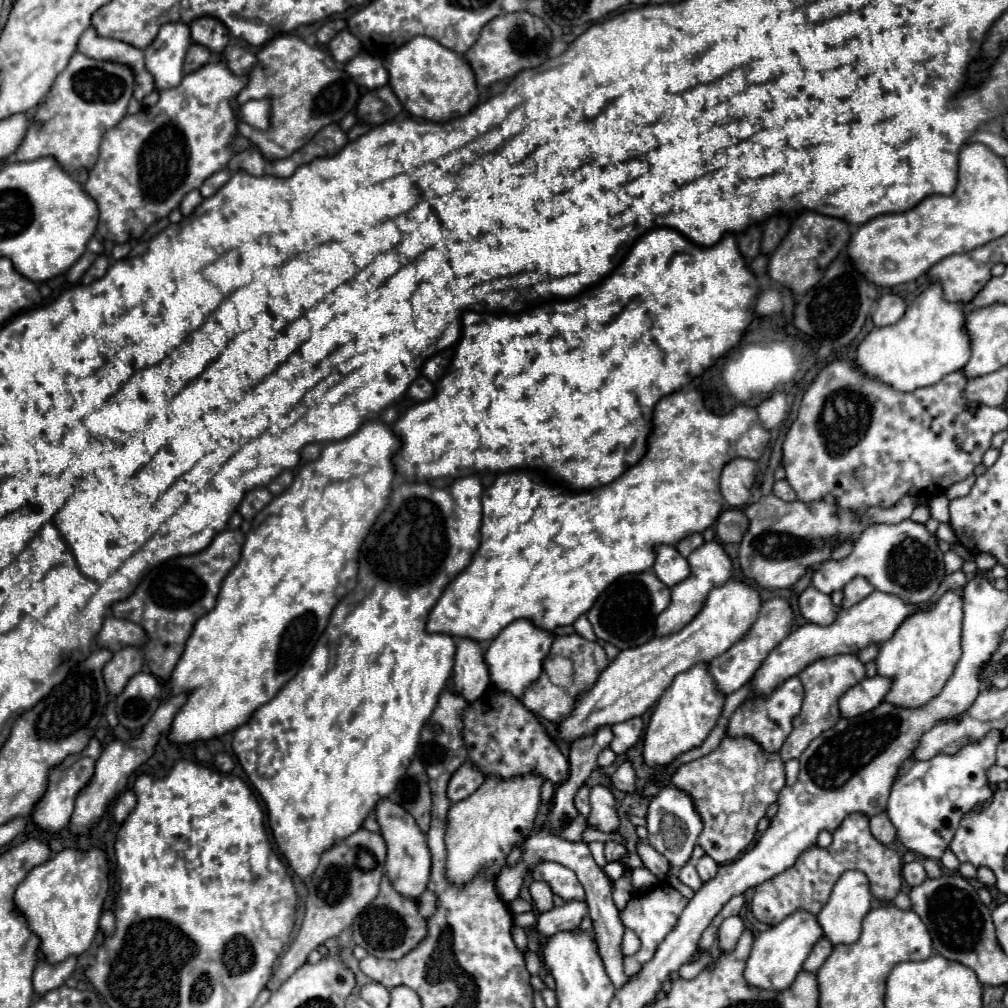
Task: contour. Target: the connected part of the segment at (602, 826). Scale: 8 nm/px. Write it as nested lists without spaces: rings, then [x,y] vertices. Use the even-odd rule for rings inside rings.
[[[602,784],[592,786],[590,804],[592,804],[592,812],[588,816],[588,826],[608,834],[614,832],[618,828],[618,814],[616,814],[616,804],[610,788]]]

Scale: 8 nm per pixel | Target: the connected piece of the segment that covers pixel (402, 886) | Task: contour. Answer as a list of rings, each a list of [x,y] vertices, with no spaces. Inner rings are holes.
[[[388,798],[376,806],[376,816],[378,816],[380,832],[388,844],[386,874],[392,880],[392,886],[396,888],[396,892],[416,900],[426,890],[428,876],[430,876],[430,850],[426,846],[426,836],[420,832],[412,816],[402,806],[390,802]]]

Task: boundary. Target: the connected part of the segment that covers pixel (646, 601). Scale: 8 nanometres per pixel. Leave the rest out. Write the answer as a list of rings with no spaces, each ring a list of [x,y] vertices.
[[[652,570],[640,572],[640,574],[628,574],[612,582],[600,598],[594,602],[594,606],[588,610],[588,620],[594,626],[594,634],[614,644],[620,650],[640,646],[654,638],[654,620],[656,616],[670,604],[670,588],[662,584]]]

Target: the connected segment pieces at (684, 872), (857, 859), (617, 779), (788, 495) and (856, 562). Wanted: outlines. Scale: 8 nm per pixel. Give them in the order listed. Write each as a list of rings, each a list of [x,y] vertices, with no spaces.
[[[688,862],[684,868],[680,868],[678,878],[680,878],[680,882],[682,882],[682,884],[690,886],[694,892],[696,892],[696,890],[700,890],[700,886],[702,886],[702,880],[700,880],[700,876],[698,876],[698,872],[696,872],[696,868],[694,868],[694,864],[692,864],[692,862]]]
[[[864,812],[846,816],[846,820],[840,824],[840,828],[834,830],[834,834],[832,834],[834,840],[828,848],[820,848],[818,844],[814,844],[812,848],[806,848],[798,856],[798,860],[792,868],[758,884],[754,888],[754,896],[752,896],[752,904],[750,904],[756,920],[760,920],[768,926],[776,926],[786,916],[790,916],[798,910],[804,910],[804,912],[810,912],[816,916],[822,910],[822,906],[828,902],[828,896],[830,896],[836,880],[846,870],[864,872],[870,882],[872,896],[888,906],[902,888],[902,858],[872,836],[868,822],[870,822],[870,818]]]
[[[624,760],[618,770],[612,774],[612,784],[622,790],[622,792],[636,792],[636,784],[634,784],[634,766],[632,760]]]
[[[778,480],[778,482],[774,484],[774,494],[776,494],[780,500],[796,500],[796,494],[794,494],[794,490],[788,486],[786,480]]]
[[[904,520],[900,524],[872,524],[854,542],[850,556],[820,564],[820,568],[812,574],[812,584],[824,594],[832,594],[842,590],[848,580],[856,576],[864,576],[876,590],[896,594],[912,604],[920,604],[930,600],[944,578],[942,550],[938,548],[938,540],[928,534],[924,524],[916,524],[912,520]]]

